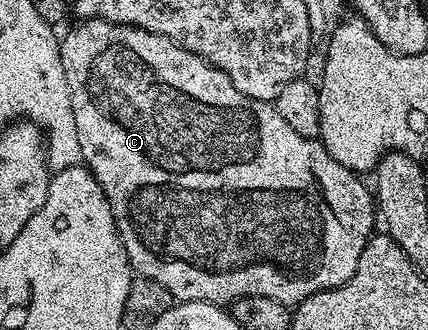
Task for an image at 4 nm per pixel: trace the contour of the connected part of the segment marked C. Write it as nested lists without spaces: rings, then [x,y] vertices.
[[[84,20],[76,29],[68,31],[67,38],[62,38],[59,54],[65,79],[69,83],[82,164],[99,180],[115,216],[115,225],[119,228],[119,238],[123,241],[127,259],[138,276],[161,283],[161,287],[165,287],[176,302],[207,301],[223,307],[245,296],[268,296],[281,302],[298,303],[315,293],[336,289],[357,271],[361,251],[365,251],[365,243],[377,229],[377,202],[372,190],[363,186],[362,176],[341,167],[341,163],[337,163],[337,159],[325,151],[322,141],[297,135],[297,131],[293,131],[293,127],[281,119],[279,110],[272,102],[258,101],[237,91],[237,87],[233,87],[231,80],[216,65],[210,65],[205,58],[182,49],[169,38],[138,29],[136,25]]]

